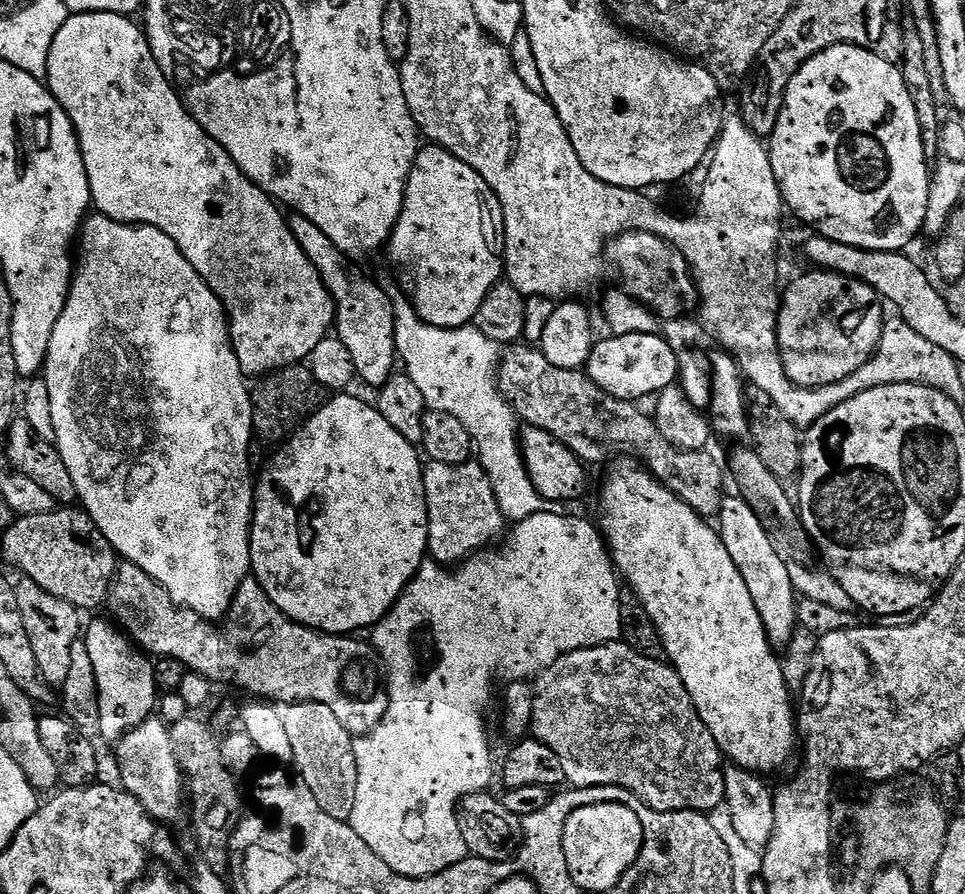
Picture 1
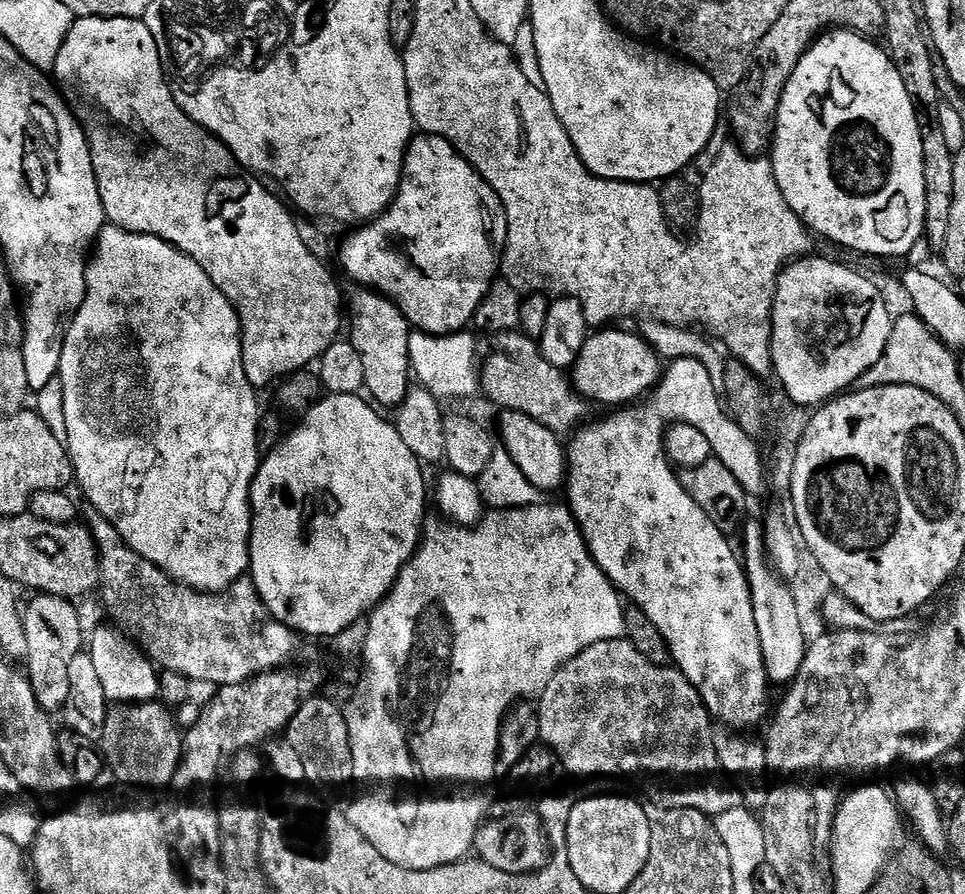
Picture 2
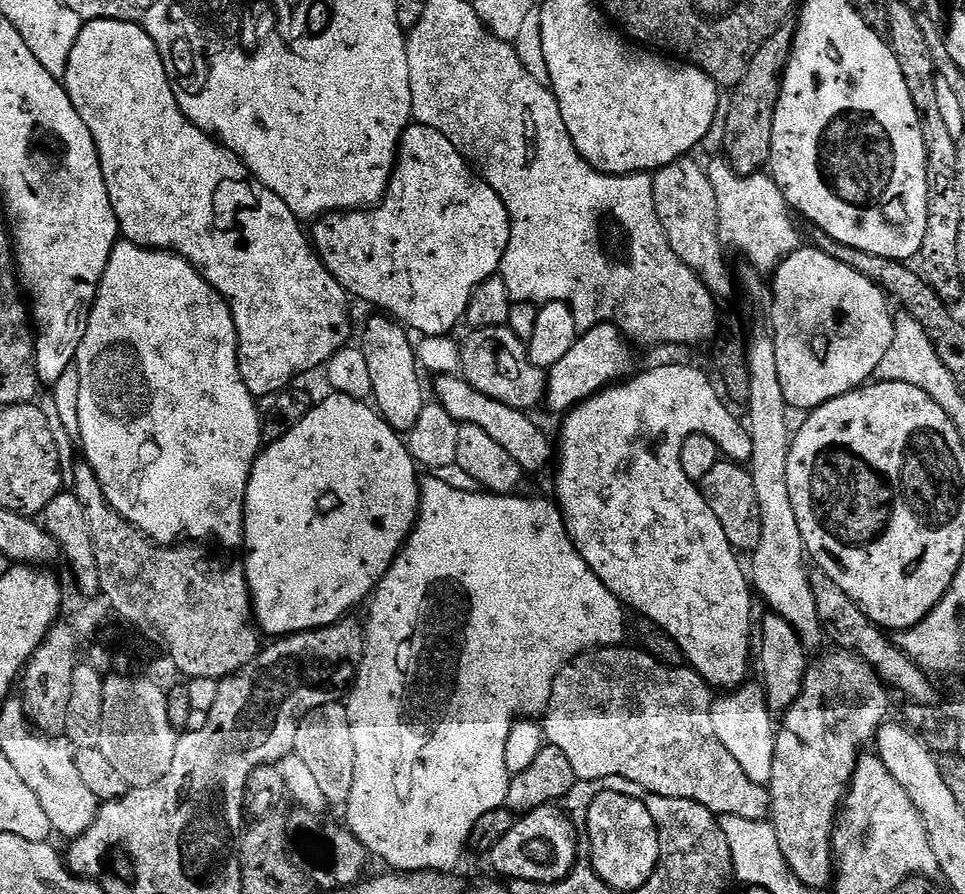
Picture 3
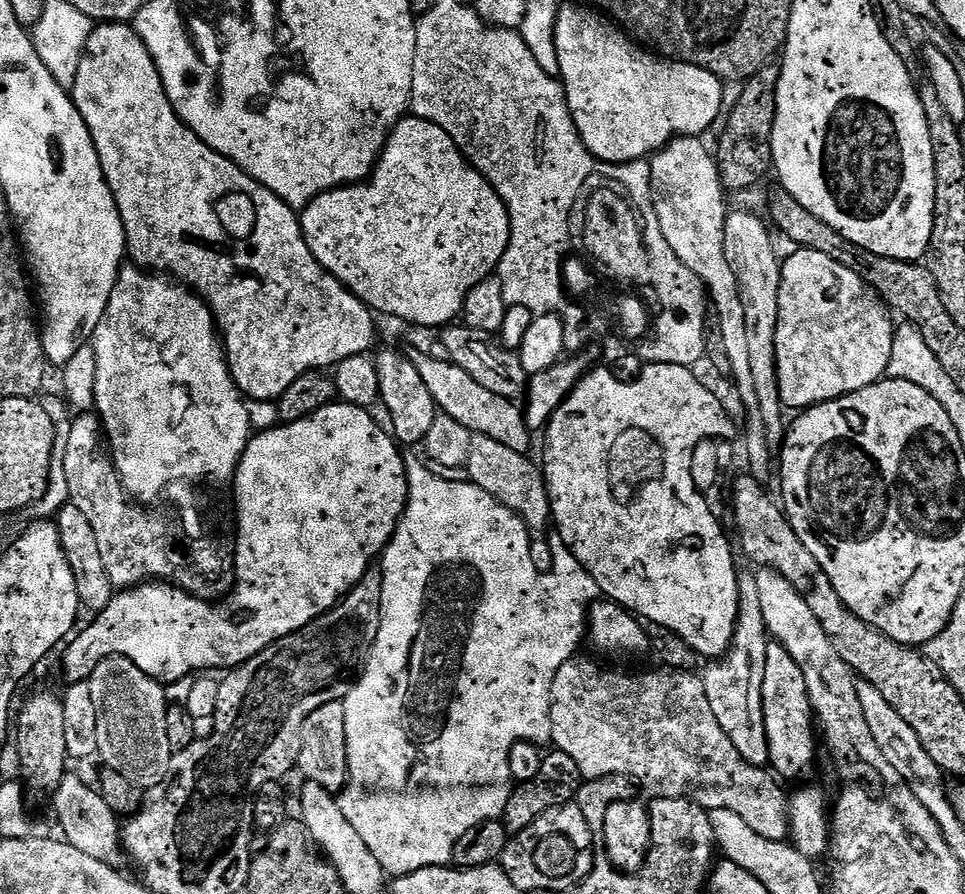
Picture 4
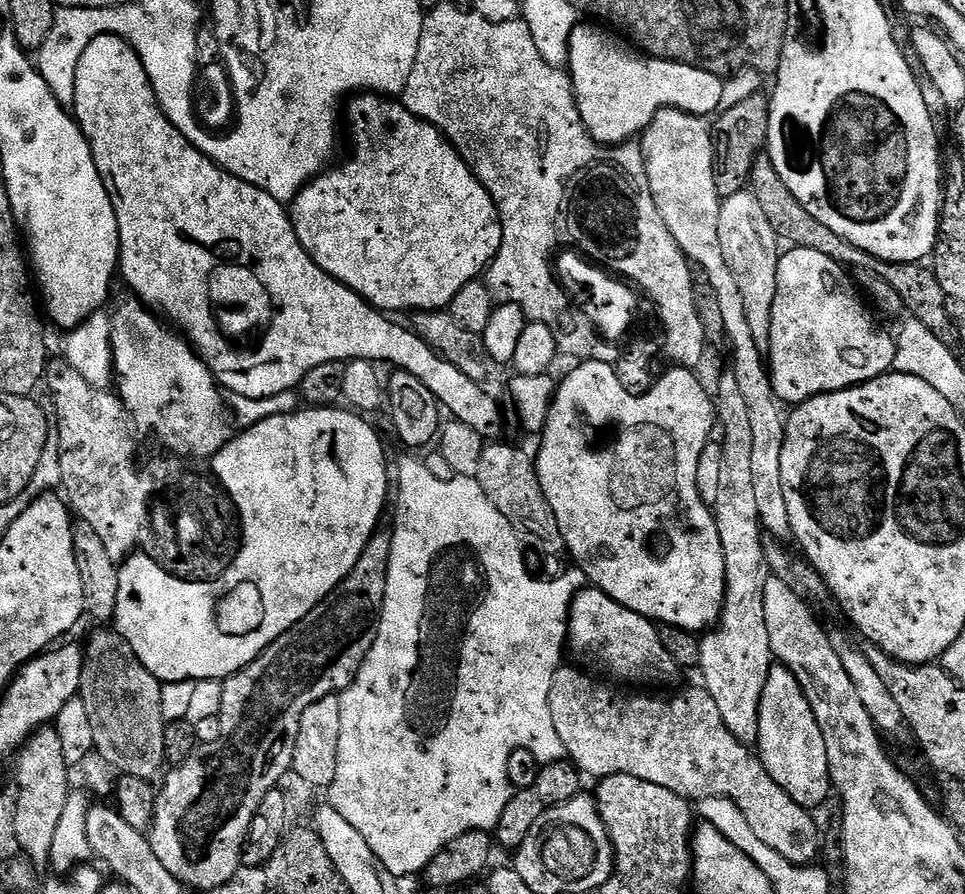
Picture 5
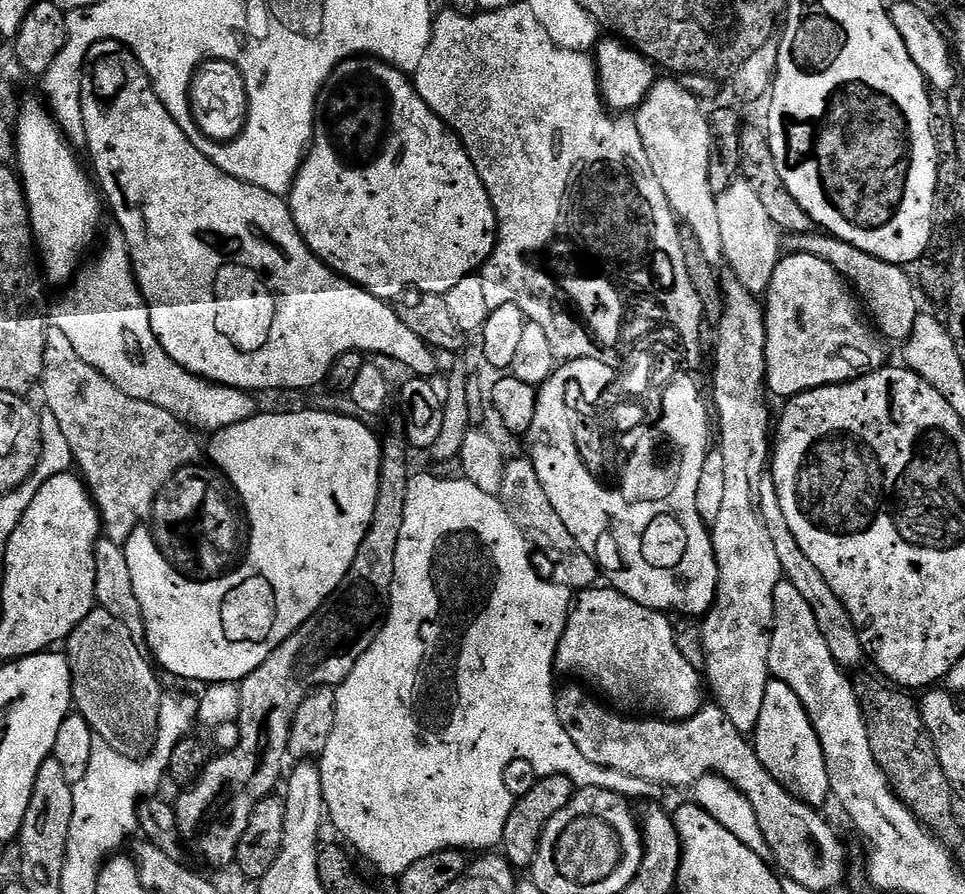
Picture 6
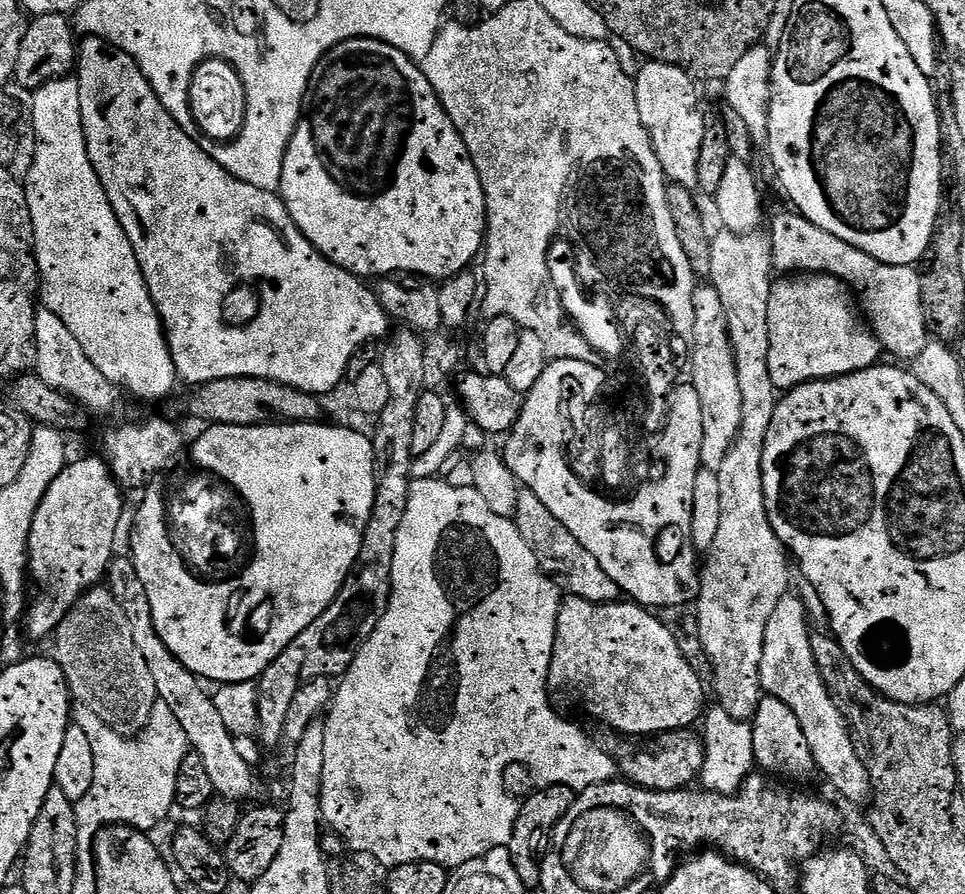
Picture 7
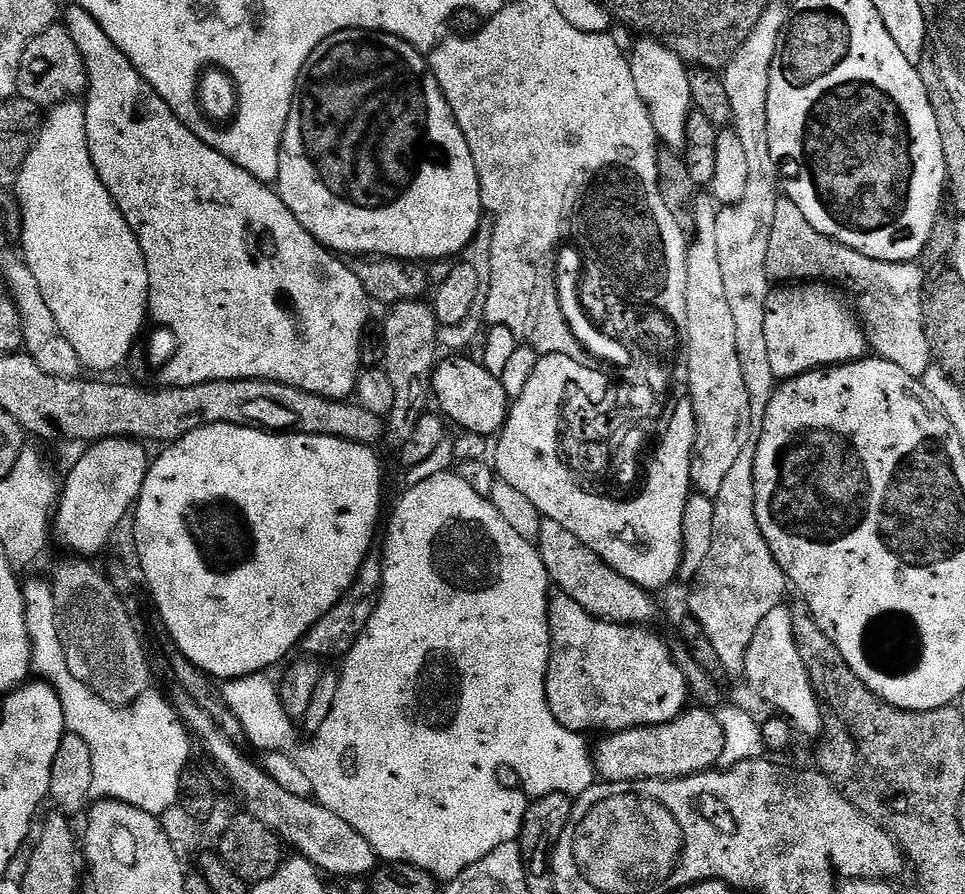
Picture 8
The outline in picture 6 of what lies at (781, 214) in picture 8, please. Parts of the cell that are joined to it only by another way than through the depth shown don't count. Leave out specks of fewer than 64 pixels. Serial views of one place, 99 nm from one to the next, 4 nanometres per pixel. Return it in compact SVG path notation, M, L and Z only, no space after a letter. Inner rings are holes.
M813 230L801 236L789 235L786 248L789 253L801 252L814 258L822 258L822 262L830 262L830 266L834 266L834 270L838 270L838 274L854 289L867 315L874 321L875 327L889 341L890 339L907 341L909 334L914 330L916 317L921 315L922 308L916 305L917 285L909 273L909 277L904 273L907 271L901 265L874 258L866 254L866 250L858 250L858 246L850 246L850 242L842 242L836 236L827 235L820 230Z

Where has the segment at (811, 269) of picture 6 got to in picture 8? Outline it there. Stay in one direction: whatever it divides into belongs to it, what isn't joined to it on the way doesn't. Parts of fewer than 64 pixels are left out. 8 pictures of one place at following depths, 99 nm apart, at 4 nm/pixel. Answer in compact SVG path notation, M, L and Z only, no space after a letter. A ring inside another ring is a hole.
M792 282L769 291L766 302L766 347L777 381L791 380L821 366L865 359L870 345L853 309L839 300L837 289L824 282Z

